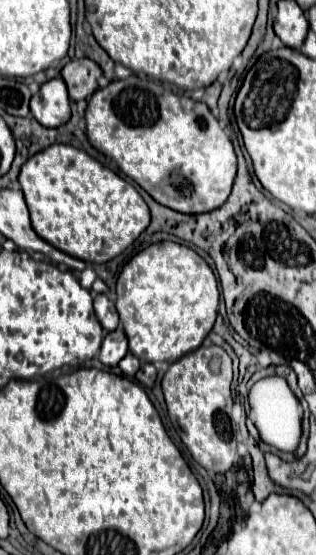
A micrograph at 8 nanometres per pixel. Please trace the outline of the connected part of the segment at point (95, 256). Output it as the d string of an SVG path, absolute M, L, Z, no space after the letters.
M51 144L31 156L19 172L33 230L51 246L85 262L107 262L121 254L147 226L149 208L139 192L85 150Z

